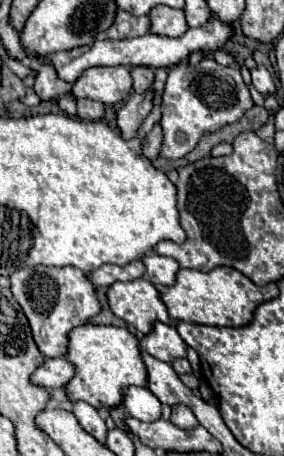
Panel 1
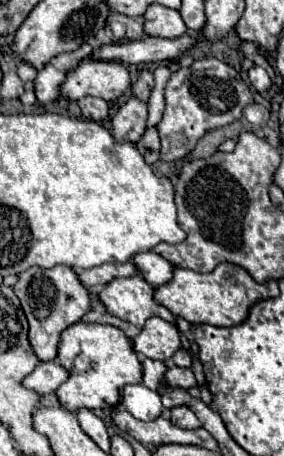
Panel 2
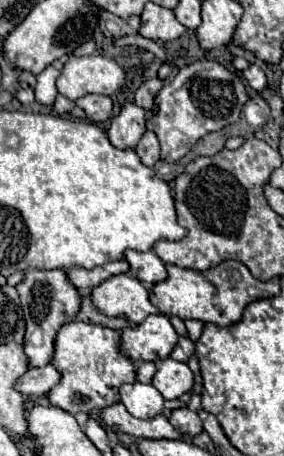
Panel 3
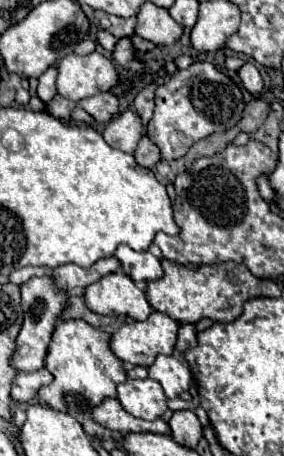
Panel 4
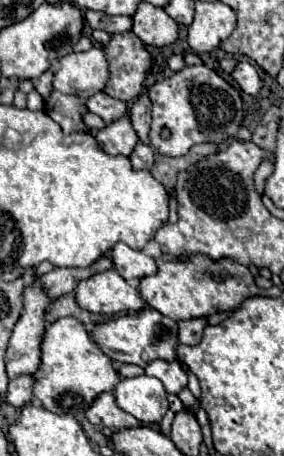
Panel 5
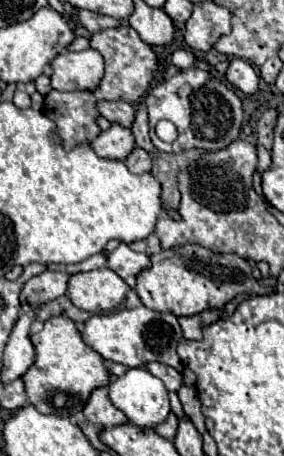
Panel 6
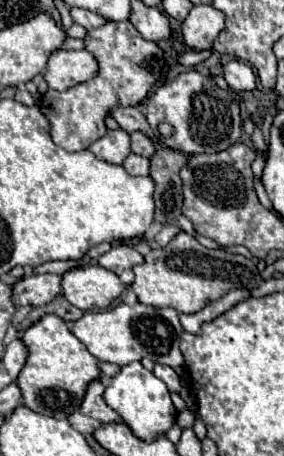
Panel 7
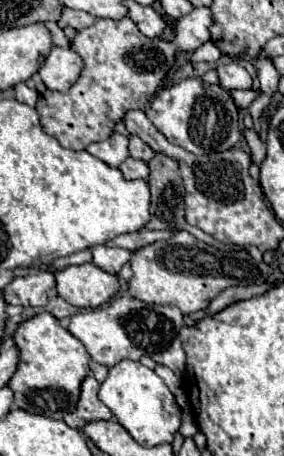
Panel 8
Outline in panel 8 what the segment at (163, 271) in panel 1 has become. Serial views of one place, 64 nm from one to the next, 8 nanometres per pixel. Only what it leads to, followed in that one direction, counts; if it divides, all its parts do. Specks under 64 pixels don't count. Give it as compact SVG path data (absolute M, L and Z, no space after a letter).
M96 244L90 248L92 250L92 264L102 268L108 274L118 274L120 268L130 260L132 252L124 248L108 248L104 244Z

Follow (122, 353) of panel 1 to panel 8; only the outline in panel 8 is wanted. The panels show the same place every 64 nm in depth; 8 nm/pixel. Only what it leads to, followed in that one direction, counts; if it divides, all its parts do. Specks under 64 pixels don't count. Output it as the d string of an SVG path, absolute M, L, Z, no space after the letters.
M40 312L24 320L12 334L12 340L20 352L20 364L12 380L6 384L14 392L14 404L30 414L50 416L56 420L74 412L80 396L80 382L90 370L86 348L48 312Z

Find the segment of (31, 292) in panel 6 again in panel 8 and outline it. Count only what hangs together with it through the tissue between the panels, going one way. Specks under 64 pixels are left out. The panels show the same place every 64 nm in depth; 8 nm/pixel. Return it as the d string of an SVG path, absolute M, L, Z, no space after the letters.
M36 272L24 278L14 278L4 288L4 300L20 306L44 306L50 288L54 288L54 276L50 272Z

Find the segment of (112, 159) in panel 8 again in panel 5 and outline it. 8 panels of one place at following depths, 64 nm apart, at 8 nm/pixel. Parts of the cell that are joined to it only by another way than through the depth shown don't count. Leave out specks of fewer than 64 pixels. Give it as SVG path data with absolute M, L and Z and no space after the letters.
M120 118L112 124L108 124L104 130L96 132L96 142L100 144L100 148L104 148L104 152L116 156L116 154L122 154L122 156L130 156L130 152L134 150L136 142L138 142L138 136L130 124L130 118Z

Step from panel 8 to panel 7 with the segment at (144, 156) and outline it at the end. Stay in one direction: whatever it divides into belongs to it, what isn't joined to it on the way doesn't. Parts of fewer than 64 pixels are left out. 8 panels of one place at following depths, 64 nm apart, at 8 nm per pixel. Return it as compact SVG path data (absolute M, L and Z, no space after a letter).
M132 132L130 138L132 138L132 152L134 154L150 158L156 152L156 144L152 144L142 132Z

